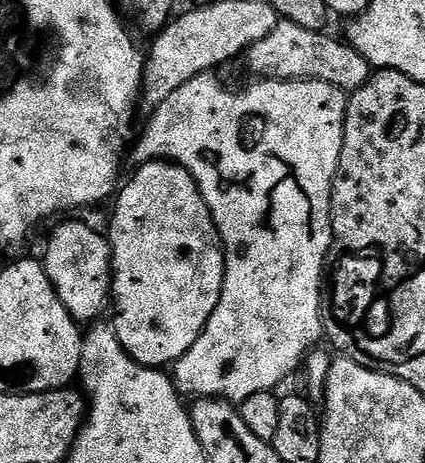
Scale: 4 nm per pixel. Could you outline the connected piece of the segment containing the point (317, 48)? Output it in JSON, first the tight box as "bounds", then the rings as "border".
{"bounds":[245,20,372,91],"border":[[[280,20],[279,26],[257,43],[253,43],[245,54],[249,68],[259,79],[277,81],[323,81],[328,87],[354,91],[360,89],[371,78],[372,67],[364,57],[346,40],[326,37],[326,32],[305,31],[297,23]]]}

